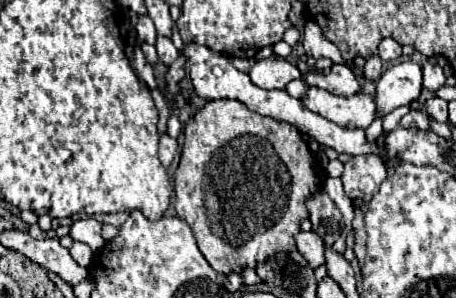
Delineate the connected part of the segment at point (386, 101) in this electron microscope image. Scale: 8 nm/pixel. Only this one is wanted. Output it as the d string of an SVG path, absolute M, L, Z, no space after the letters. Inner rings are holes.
M400 62L388 68L376 84L374 100L378 104L378 118L384 118L398 106L406 106L422 92L422 68L412 62Z

